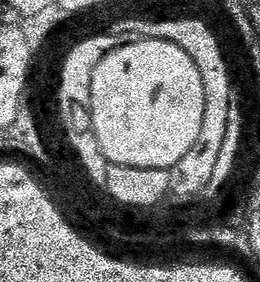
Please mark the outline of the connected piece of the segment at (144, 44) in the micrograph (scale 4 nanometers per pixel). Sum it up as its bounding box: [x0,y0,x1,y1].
[92,38,206,170]

